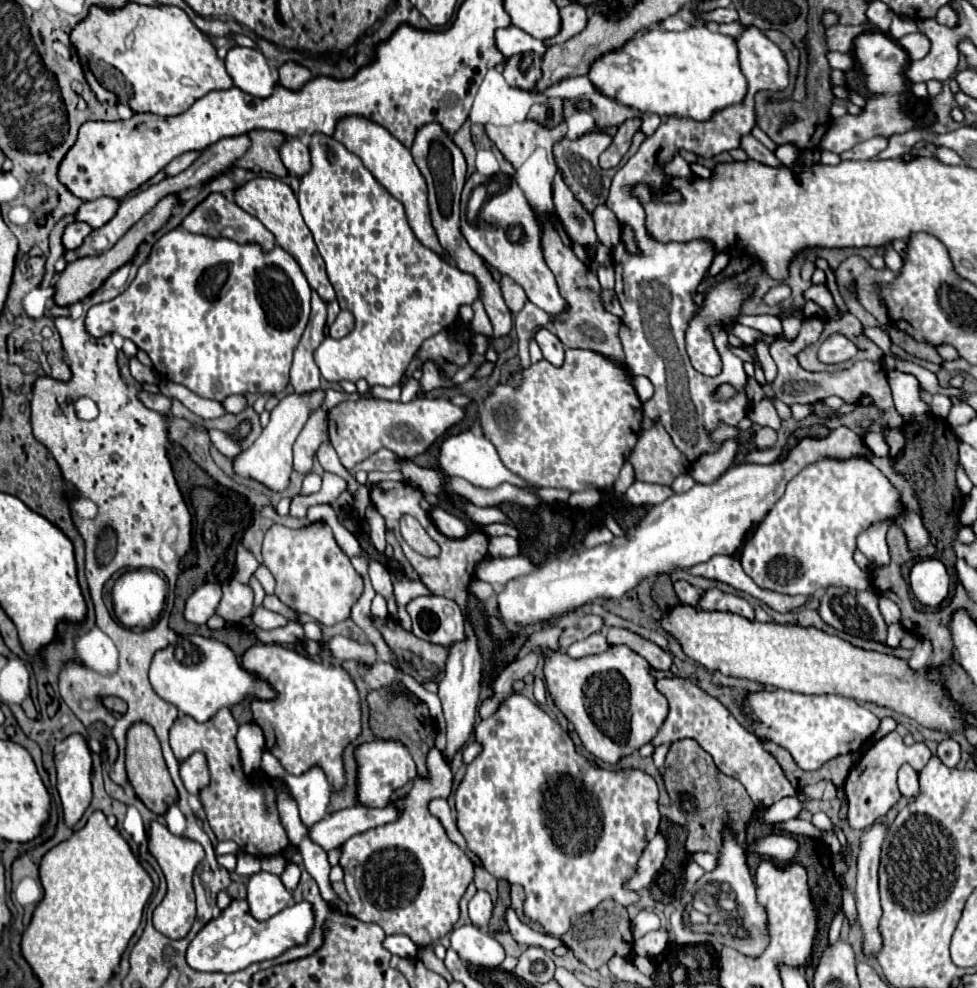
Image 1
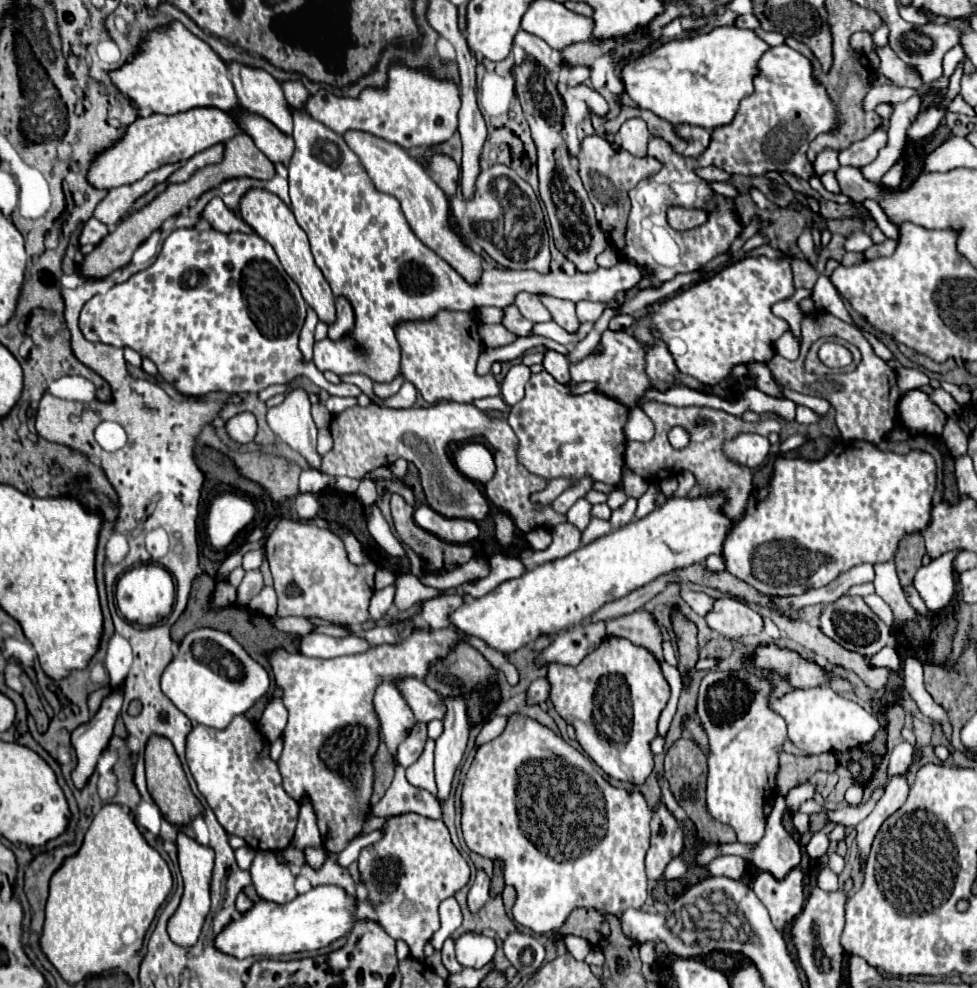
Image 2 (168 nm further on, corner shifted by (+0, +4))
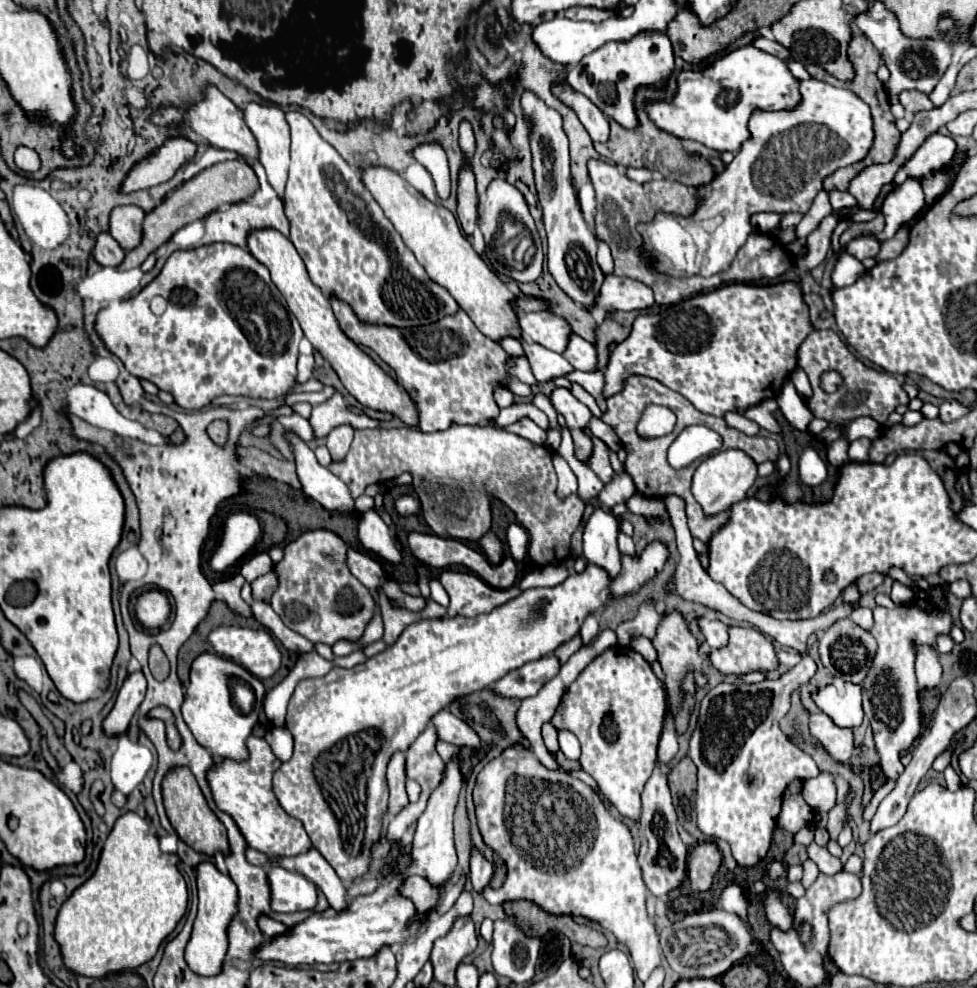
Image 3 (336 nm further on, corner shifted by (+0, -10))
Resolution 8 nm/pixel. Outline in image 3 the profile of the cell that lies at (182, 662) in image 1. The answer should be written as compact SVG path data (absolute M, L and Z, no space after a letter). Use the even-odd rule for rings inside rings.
M204 652L192 664L190 684L186 686L186 698L184 698L184 706L182 706L182 716L188 724L188 728L192 730L194 738L198 740L198 744L204 746L214 758L230 758L236 762L244 762L244 760L248 760L246 740L250 738L252 728L262 710L264 694L266 694L266 690L264 690L262 682L256 676L248 674L248 670L244 670L242 666L238 666L232 660ZM234 682L242 682L252 688L256 702L254 702L250 714L242 714L240 708L236 706L236 702L232 698Z

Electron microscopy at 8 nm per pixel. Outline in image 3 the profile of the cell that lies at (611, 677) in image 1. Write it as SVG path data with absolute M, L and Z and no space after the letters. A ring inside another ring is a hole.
M614 646L602 652L598 658L594 658L582 670L582 674L568 686L568 692L564 694L552 718L552 724L556 728L570 730L576 734L576 738L582 744L582 756L580 756L582 770L588 772L596 780L606 800L628 820L640 818L640 794L656 762L656 750L658 750L658 738L660 738L660 730L664 722L664 710L666 710L666 704L664 704L662 684L654 676L650 664L632 648Z

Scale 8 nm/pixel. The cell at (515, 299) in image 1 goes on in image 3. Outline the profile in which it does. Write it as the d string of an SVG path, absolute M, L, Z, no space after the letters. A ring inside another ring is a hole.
M548 310L522 314L520 328L526 340L542 344L544 348L554 350L558 354L562 354L568 348L568 340L572 336L572 326L564 318Z

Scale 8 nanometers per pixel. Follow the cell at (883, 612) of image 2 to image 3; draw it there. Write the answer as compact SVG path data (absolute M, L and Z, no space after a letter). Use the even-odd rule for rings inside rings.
M858 606L858 608L852 612L852 622L858 624L860 628L864 628L864 630L872 628L872 610Z

